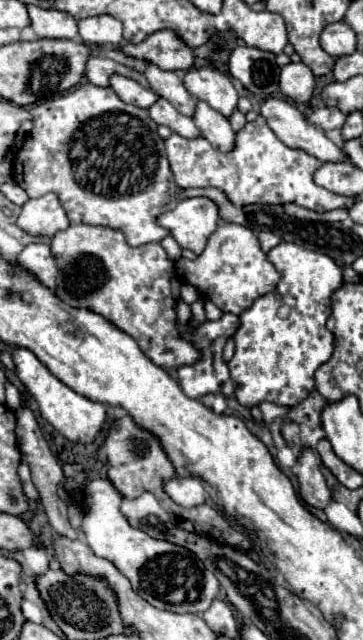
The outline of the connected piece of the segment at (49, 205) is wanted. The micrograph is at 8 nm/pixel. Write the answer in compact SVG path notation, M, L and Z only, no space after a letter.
M48 193L38 199L28 199L22 205L22 211L16 219L16 225L30 235L52 237L56 231L62 231L70 225L58 197Z

